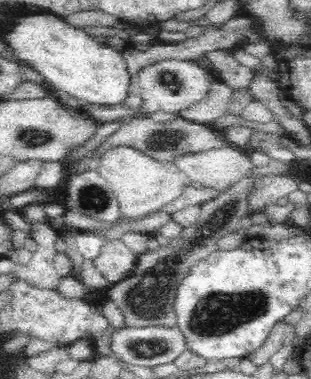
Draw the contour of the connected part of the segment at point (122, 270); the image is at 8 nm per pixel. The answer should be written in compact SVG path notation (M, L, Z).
M121 238L106 240L101 249L93 263L110 283L114 285L131 276L139 255L130 250Z

